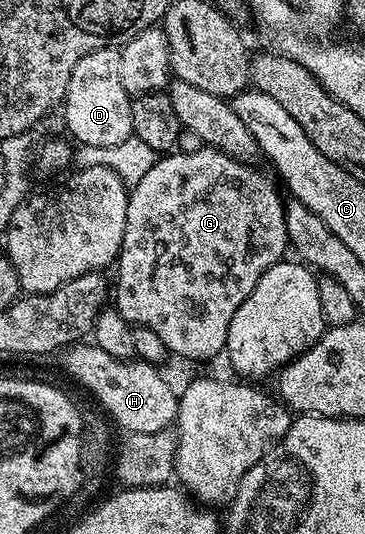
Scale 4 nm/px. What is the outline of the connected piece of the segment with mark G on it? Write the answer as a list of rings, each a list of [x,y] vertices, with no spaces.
[[[195,146],[192,152],[179,152],[180,150],[172,151],[170,154],[163,154],[158,157],[153,166],[153,170],[149,170],[149,174],[145,174],[145,178],[141,178],[141,182],[137,182],[130,189],[127,198],[127,209],[125,210],[125,238],[121,242],[121,250],[119,251],[119,259],[117,261],[117,269],[119,268],[119,277],[113,280],[113,306],[121,314],[121,318],[125,318],[127,323],[132,326],[148,328],[153,330],[153,334],[159,335],[161,342],[165,342],[168,353],[179,356],[184,356],[187,360],[211,360],[215,355],[222,353],[227,347],[227,335],[229,334],[229,322],[233,322],[233,314],[237,314],[237,306],[241,306],[241,302],[245,302],[245,298],[249,298],[249,294],[253,290],[253,286],[257,286],[257,282],[261,278],[261,274],[265,274],[265,270],[269,270],[274,264],[280,263],[284,259],[283,251],[288,251],[287,243],[287,217],[285,215],[285,200],[284,197],[279,197],[280,185],[277,183],[274,175],[266,176],[263,172],[258,172],[257,169],[251,168],[250,163],[242,160],[235,160],[229,154],[225,154],[216,148],[206,146]]]

